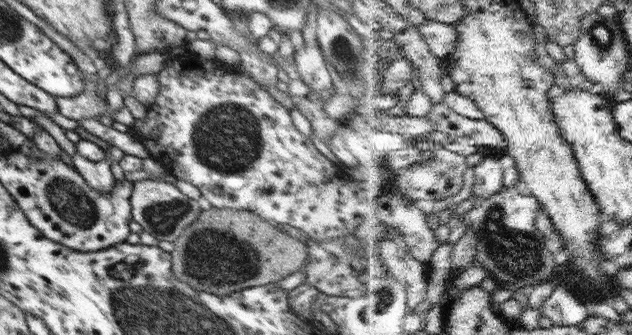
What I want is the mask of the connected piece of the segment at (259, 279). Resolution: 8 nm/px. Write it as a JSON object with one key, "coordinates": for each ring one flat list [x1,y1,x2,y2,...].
{"coordinates":[[204,206,197,220,176,238,174,250,170,253,175,278,183,280,195,290,219,290,229,294,235,290,277,283,300,271,309,261,307,247,301,239,290,236,258,214,243,211,239,214,233,210]]}

